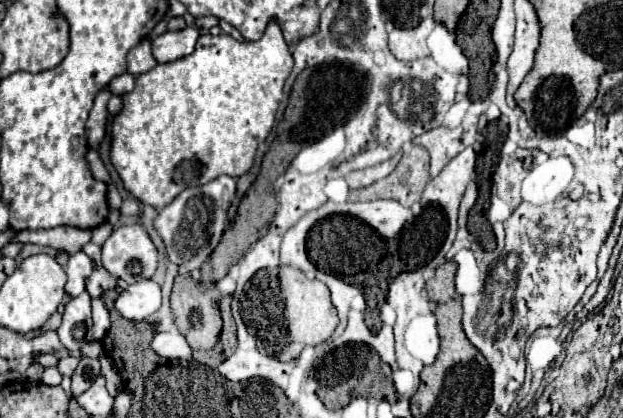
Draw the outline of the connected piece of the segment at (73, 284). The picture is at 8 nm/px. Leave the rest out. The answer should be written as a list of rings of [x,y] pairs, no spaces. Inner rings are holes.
[[[78,251],[76,255],[70,255],[64,269],[68,273],[68,281],[66,281],[64,291],[70,297],[78,297],[82,291],[86,291],[86,279],[92,275],[94,263],[84,251]]]

